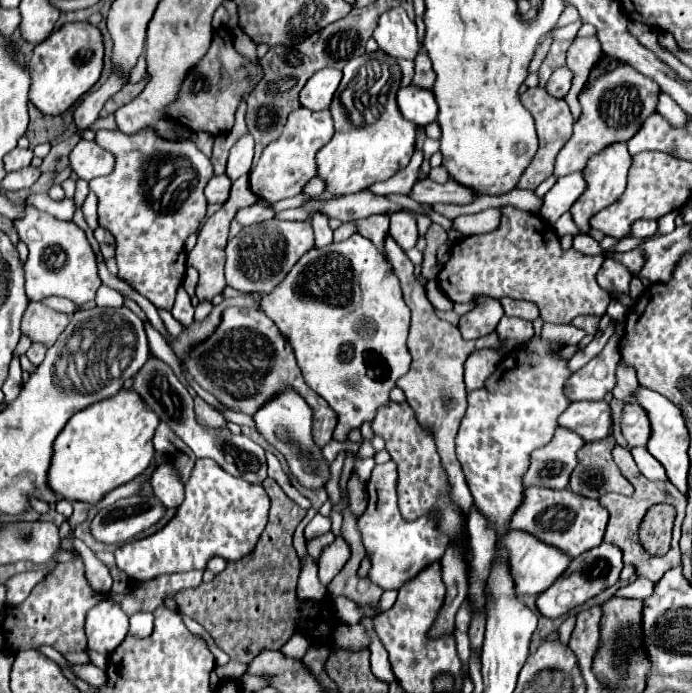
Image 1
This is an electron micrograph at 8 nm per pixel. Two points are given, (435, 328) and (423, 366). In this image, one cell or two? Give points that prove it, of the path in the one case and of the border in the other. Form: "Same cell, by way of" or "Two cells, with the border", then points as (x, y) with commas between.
Same cell, by way of (436, 346)

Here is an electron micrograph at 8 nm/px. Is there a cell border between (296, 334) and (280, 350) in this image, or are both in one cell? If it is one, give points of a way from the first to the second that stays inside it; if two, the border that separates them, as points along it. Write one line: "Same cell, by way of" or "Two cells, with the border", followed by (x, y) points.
Two cells, with the border (258, 307), (272, 319), (276, 327), (282, 332), (282, 335), (290, 342), (308, 387), (313, 389), (318, 395), (321, 395), (333, 410)

